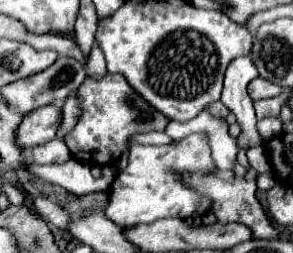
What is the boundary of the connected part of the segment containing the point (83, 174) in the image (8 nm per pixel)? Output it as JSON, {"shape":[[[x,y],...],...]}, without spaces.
{"shape":[[[72,158],[70,162],[58,164],[58,166],[38,166],[38,164],[30,162],[26,166],[26,172],[38,180],[58,184],[78,196],[88,194],[88,192],[108,190],[110,184],[114,182],[114,176],[116,176],[116,168],[112,164],[106,164],[106,166],[102,166],[102,176],[94,178],[90,174],[90,166],[82,164],[76,158]]]}

